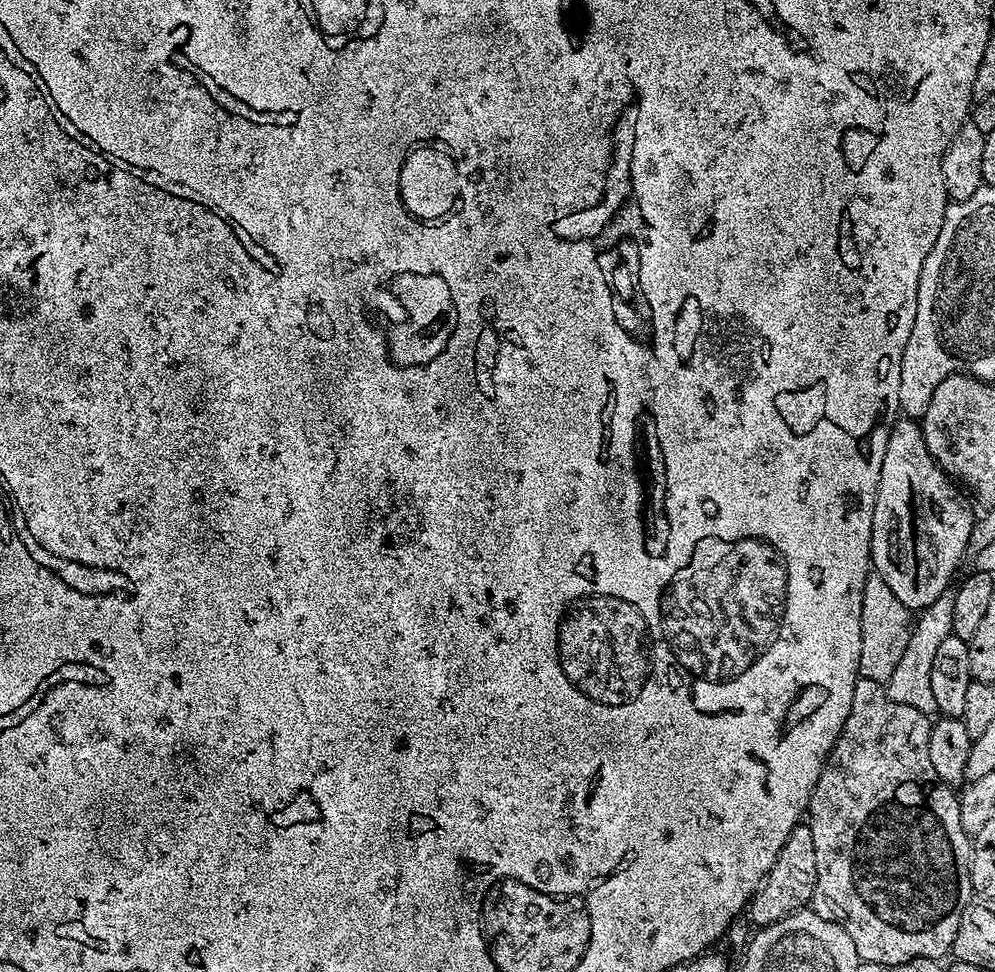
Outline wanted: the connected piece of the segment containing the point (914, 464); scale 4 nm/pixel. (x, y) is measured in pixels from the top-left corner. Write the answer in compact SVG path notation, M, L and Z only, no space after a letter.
M912 418L897 419L886 442L886 458L882 458L882 474L874 502L871 567L894 592L894 598L898 598L898 602L905 604L909 610L930 607L953 583L952 571L959 566L960 559L965 559L974 515L964 505L959 491L961 489L954 483L953 477L939 468L930 450L926 450L923 427Z

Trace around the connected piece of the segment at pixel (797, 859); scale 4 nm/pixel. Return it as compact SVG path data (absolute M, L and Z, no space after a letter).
M798 823L794 826L794 830L790 830L790 838L786 838L786 846L778 850L778 858L774 860L774 866L770 866L759 890L749 900L746 916L756 923L757 929L762 929L790 914L807 909L812 903L817 874L818 861L814 855L814 834L810 834L808 823Z

